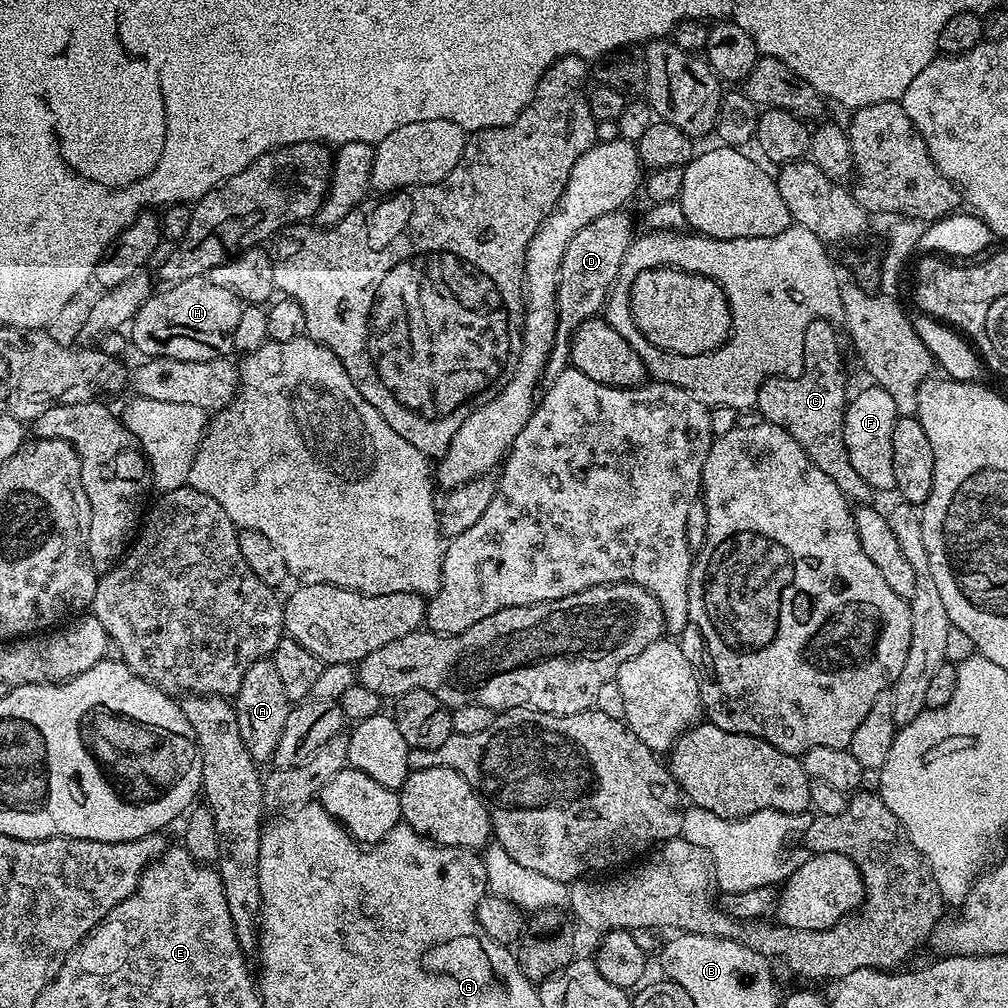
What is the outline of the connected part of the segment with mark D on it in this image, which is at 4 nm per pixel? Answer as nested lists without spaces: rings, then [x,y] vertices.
[[[621,210],[619,212],[611,212],[610,214],[602,214],[602,218],[594,218],[594,222],[582,226],[582,230],[578,230],[578,234],[574,234],[574,238],[570,238],[570,246],[566,246],[566,254],[562,256],[562,266],[558,274],[558,290],[556,291],[556,345],[552,347],[552,353],[548,359],[546,372],[549,377],[562,374],[562,370],[569,367],[568,345],[571,341],[573,330],[582,322],[593,319],[599,313],[596,311],[599,308],[601,311],[608,303],[608,291],[611,290],[615,280],[620,277],[622,258],[634,239],[632,220],[626,213],[627,211]]]

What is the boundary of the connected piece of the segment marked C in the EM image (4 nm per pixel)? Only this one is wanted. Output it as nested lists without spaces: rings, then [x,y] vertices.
[[[813,326],[808,330],[808,339],[806,341],[806,367],[804,373],[800,376],[769,376],[763,380],[760,389],[756,391],[755,411],[760,411],[765,421],[790,434],[802,450],[822,470],[822,474],[834,478],[834,486],[842,490],[849,501],[868,502],[873,499],[874,493],[866,482],[862,482],[862,477],[854,471],[854,466],[850,466],[850,454],[846,454],[846,442],[844,441],[844,410],[848,406],[850,391],[848,384],[844,381],[844,360],[840,357],[840,344],[828,332],[819,332],[819,327]]]

